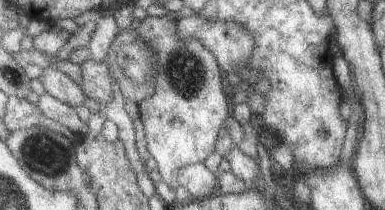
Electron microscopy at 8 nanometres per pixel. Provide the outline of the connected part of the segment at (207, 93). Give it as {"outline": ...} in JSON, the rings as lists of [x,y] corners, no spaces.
{"outline":[[[147,16],[136,30],[153,48],[157,70],[155,91],[138,105],[147,150],[158,166],[154,176],[173,189],[179,186],[177,174],[182,167],[202,163],[215,151],[216,141],[224,130],[224,120],[230,114],[216,57],[197,40],[180,39],[175,32],[175,22],[166,16]]]}

